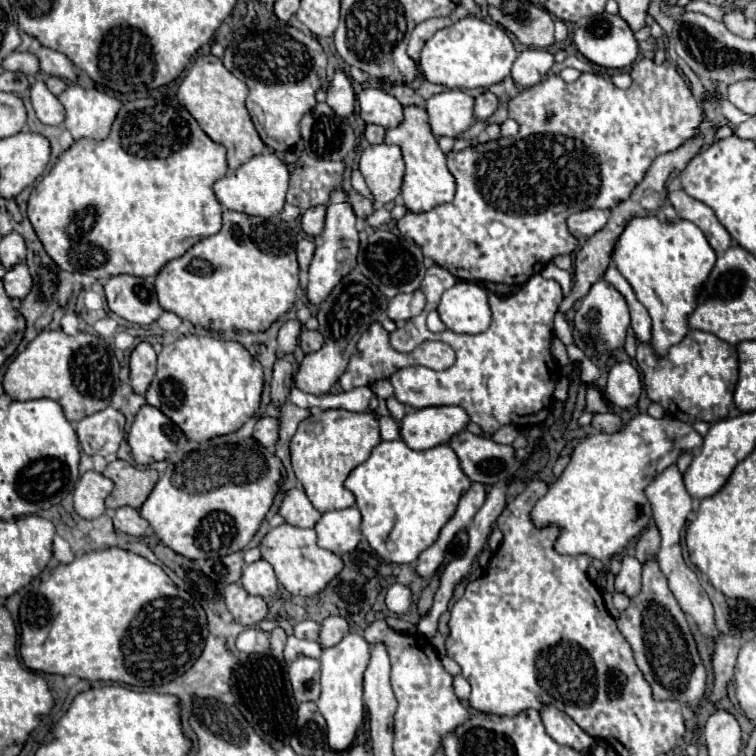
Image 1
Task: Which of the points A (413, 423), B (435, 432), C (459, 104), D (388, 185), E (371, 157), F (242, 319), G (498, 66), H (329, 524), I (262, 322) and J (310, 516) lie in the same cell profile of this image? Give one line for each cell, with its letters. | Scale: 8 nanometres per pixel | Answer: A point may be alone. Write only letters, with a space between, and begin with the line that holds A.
A B
C
D E
F I
G
H
J

